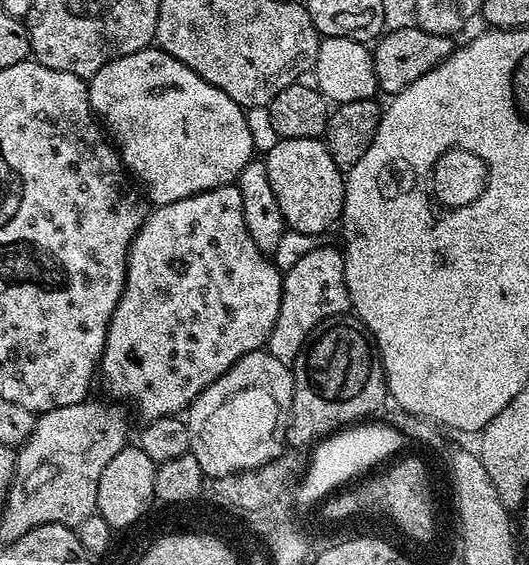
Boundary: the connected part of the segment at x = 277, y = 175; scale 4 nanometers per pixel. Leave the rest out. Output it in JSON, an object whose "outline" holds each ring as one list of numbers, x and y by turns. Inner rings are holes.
{"outline":[[281,138,273,141,270,153,264,156,268,170,268,182,272,182,272,191,276,193,276,202,280,202,280,214,284,214,287,229,302,234,321,237,330,227,337,225,342,218,346,181,344,174,332,162,332,154,328,154,325,143,318,138]]}

